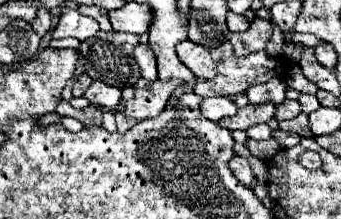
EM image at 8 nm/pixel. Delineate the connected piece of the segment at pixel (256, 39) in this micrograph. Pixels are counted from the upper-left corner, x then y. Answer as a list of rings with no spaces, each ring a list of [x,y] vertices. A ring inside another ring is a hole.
[[[256,17],[250,23],[248,31],[244,31],[244,33],[228,33],[228,41],[234,47],[234,55],[242,57],[242,55],[248,55],[248,53],[254,53],[254,51],[262,51],[266,47],[266,43],[270,41],[272,31],[274,31],[272,21]]]

